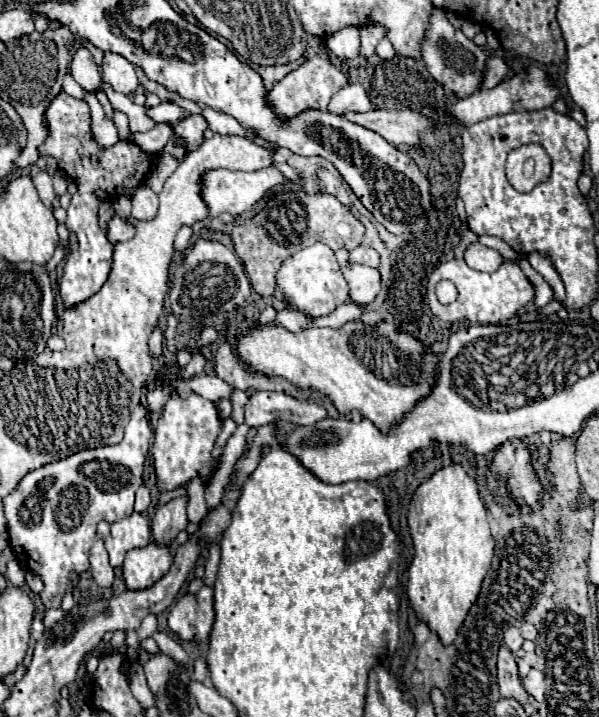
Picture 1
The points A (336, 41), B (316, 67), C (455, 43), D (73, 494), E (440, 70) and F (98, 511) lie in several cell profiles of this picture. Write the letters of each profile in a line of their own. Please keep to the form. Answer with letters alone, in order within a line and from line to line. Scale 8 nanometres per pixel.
A
B
C E
D F

